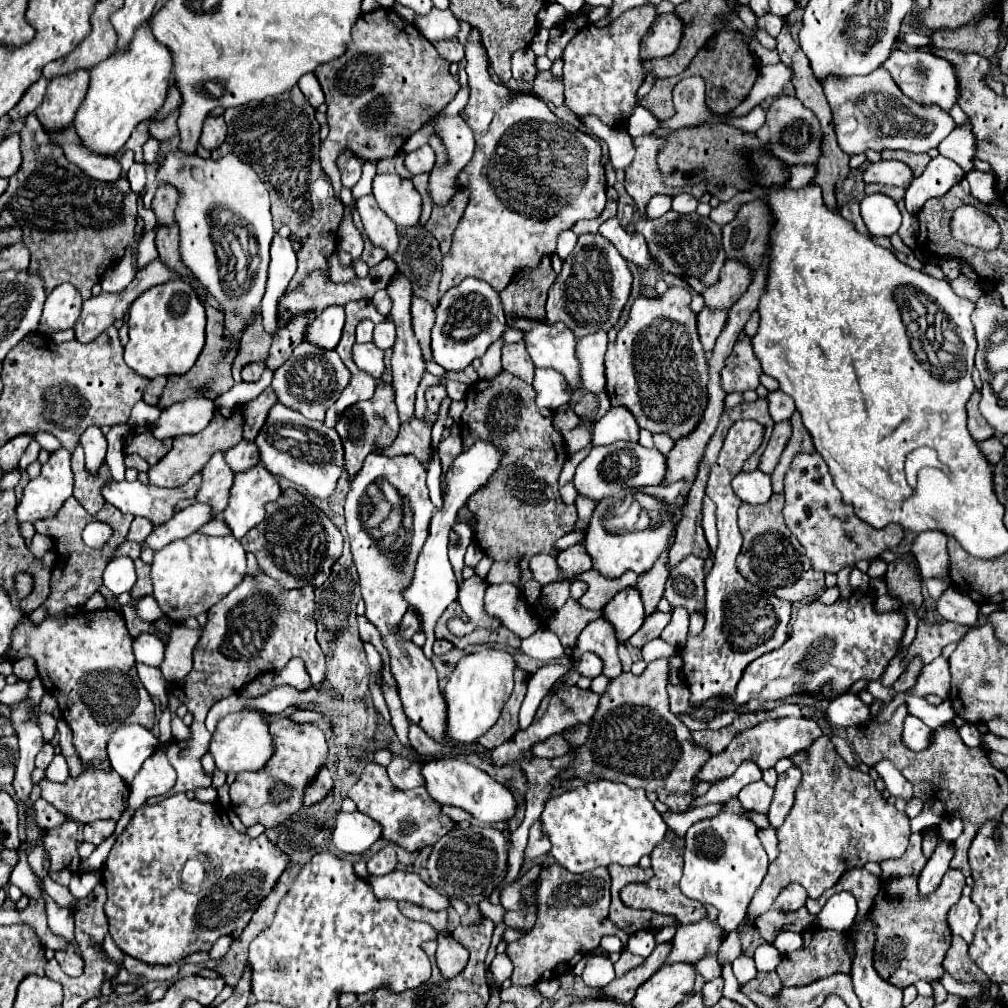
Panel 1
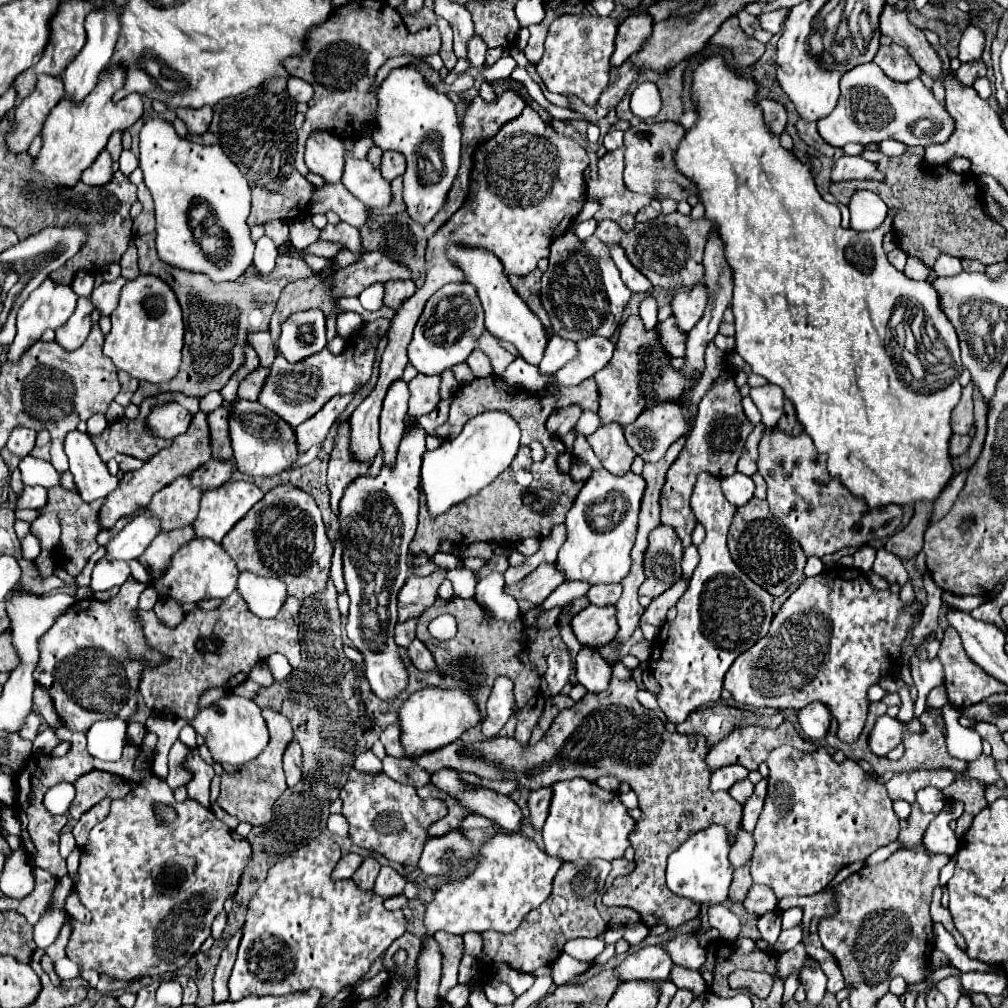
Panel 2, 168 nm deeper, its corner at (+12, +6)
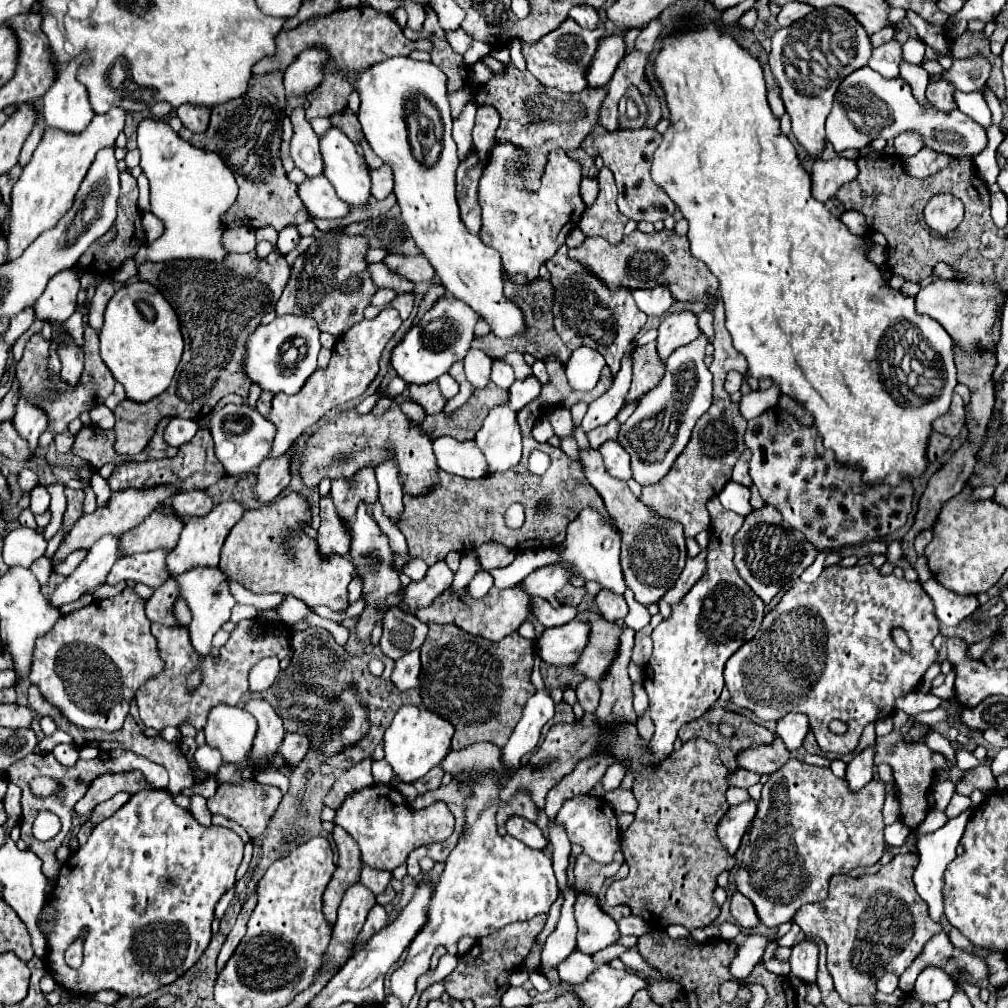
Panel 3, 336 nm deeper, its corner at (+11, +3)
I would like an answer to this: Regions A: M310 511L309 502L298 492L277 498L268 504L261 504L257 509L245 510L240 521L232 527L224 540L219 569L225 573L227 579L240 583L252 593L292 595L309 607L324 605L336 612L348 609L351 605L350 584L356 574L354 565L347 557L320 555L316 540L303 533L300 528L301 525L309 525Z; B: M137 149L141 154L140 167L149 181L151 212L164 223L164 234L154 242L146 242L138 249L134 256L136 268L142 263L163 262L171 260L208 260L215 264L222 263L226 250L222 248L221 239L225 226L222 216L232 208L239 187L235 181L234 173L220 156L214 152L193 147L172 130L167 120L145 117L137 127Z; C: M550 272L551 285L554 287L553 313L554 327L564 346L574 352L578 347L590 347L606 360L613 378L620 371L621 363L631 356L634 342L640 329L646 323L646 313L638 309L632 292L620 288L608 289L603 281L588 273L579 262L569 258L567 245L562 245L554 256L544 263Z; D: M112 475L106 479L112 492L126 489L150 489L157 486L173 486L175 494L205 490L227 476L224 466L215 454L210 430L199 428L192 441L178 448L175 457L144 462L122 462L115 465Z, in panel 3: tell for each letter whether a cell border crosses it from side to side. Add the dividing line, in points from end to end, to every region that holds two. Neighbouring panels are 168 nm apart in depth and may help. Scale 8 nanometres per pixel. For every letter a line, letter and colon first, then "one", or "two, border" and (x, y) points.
A: one
B: one
C: one
D: one

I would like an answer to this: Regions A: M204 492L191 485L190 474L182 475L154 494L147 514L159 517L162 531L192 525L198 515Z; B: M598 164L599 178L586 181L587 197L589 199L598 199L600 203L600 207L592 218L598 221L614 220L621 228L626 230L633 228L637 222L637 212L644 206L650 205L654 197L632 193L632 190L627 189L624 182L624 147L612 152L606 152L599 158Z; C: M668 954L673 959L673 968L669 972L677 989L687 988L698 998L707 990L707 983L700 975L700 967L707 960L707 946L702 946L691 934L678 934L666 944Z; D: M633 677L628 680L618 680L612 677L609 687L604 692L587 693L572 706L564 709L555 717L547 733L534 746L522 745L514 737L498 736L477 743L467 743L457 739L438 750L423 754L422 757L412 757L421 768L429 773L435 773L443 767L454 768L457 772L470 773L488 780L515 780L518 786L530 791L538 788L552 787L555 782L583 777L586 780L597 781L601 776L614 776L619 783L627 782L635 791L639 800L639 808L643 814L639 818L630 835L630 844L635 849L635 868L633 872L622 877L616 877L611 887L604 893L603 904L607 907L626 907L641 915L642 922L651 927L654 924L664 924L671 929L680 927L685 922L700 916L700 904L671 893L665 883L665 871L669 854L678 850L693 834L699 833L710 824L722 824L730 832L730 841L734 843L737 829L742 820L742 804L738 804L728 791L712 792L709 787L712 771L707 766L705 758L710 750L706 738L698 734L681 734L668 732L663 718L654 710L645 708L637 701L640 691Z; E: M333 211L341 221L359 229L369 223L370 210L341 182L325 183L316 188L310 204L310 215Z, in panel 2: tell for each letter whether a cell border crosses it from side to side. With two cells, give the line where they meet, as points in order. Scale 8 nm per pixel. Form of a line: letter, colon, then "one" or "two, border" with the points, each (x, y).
A: one
B: one
C: two, border (674, 964), (677, 963), (684, 967), (699, 970)
D: one
E: one

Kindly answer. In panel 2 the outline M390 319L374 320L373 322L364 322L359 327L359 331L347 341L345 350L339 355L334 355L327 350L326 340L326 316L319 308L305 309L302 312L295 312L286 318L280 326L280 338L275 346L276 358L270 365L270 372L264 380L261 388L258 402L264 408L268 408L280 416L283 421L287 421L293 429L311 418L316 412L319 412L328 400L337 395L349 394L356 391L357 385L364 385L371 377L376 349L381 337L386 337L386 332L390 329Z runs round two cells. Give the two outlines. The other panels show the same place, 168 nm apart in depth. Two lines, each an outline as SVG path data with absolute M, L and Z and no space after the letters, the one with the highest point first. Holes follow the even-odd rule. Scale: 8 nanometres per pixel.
M319 308L295 312L280 326L280 338L275 350L295 363L319 353L327 346L326 316Z
M390 319L364 322L359 331L347 341L345 350L339 355L334 355L325 347L319 353L300 362L291 363L276 353L276 358L270 365L270 372L264 380L258 402L287 421L293 429L319 412L328 400L337 395L349 394L356 391L357 385L364 385L371 377L376 349L381 337L386 337L390 329Z

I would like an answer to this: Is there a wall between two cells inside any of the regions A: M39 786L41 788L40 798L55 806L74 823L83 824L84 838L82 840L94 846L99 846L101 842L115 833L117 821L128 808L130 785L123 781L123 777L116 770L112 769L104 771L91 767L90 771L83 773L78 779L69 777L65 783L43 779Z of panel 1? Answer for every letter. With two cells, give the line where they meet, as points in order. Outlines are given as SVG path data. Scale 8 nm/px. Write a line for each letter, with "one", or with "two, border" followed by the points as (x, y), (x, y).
A: two, border (116, 821), (111, 818), (100, 818), (87, 822), (84, 825)

